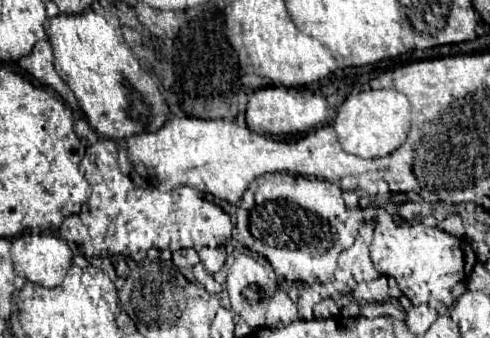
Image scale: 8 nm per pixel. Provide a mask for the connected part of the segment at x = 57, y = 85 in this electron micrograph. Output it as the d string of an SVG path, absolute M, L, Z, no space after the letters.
M41 39L39 43L35 43L31 55L25 55L19 65L23 69L27 69L31 75L35 75L41 83L49 85L67 105L77 107L77 99L71 93L71 89L67 87L67 83L57 75L55 65L53 65L53 47L49 45L47 39Z

